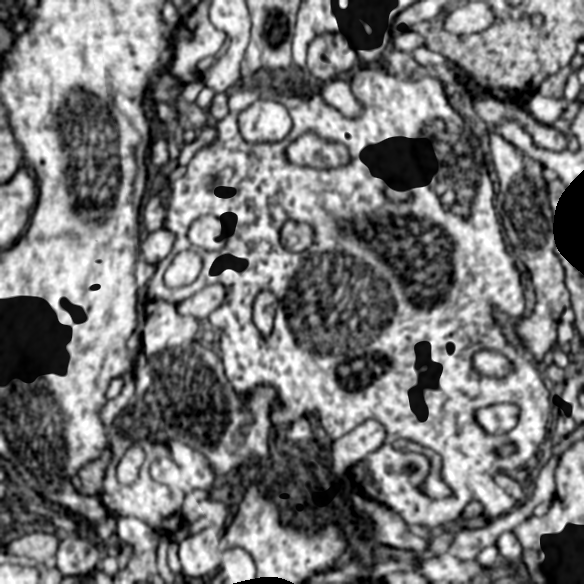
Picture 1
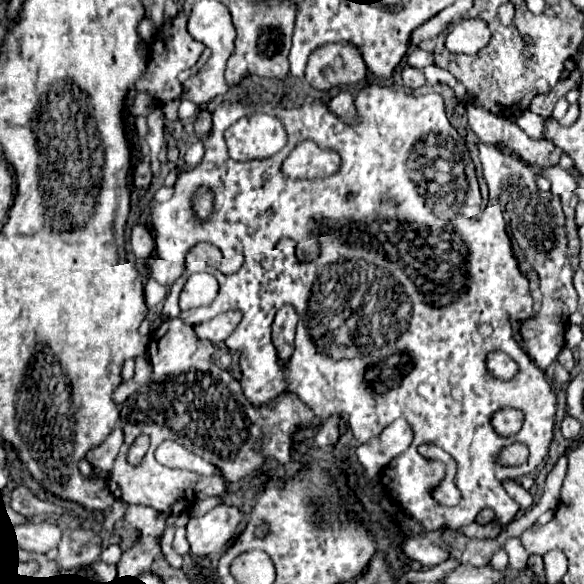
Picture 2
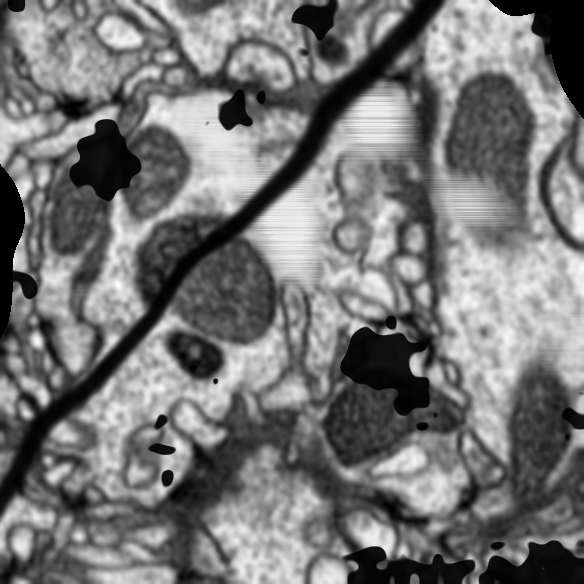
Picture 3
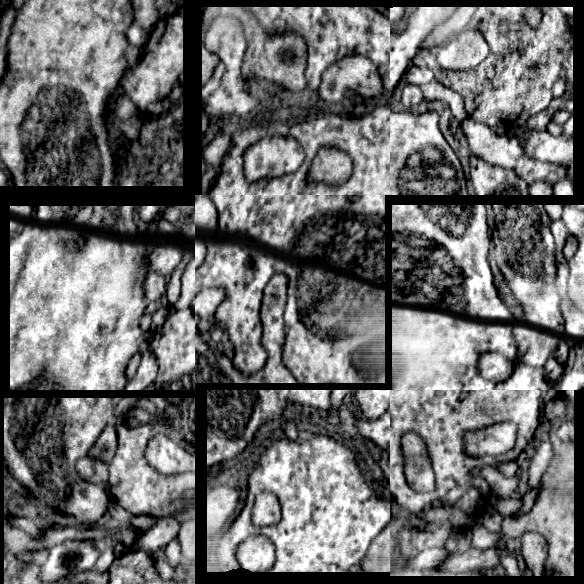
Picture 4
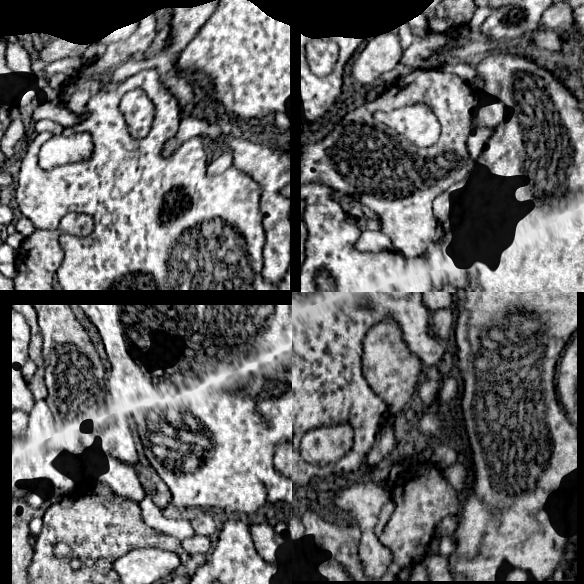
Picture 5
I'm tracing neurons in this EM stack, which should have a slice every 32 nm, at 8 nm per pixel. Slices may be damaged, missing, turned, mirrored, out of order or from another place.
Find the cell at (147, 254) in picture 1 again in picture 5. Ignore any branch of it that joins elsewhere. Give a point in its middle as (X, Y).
(437, 295)

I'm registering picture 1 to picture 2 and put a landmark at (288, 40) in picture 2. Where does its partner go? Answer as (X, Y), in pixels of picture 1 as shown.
(292, 28)

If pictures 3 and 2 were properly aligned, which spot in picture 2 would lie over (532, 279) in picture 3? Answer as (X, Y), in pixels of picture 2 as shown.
(30, 277)

